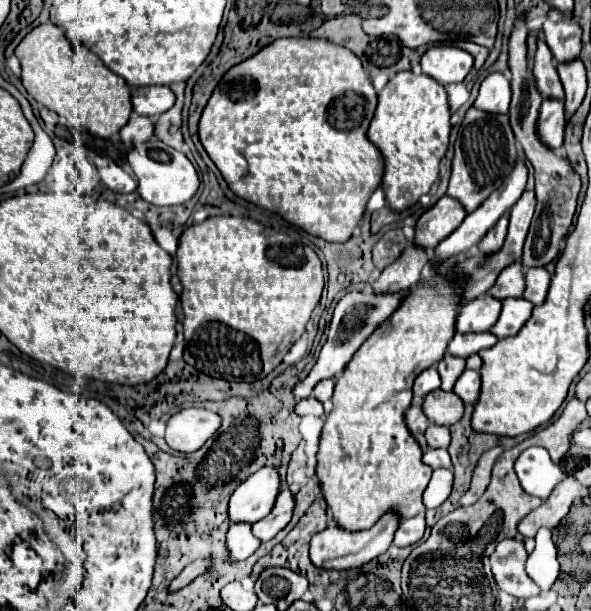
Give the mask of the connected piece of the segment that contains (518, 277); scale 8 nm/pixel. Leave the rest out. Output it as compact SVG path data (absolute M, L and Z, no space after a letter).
M515 262L499 274L497 282L487 294L493 294L493 298L505 300L505 298L521 298L523 290L525 290L525 272L521 262Z

